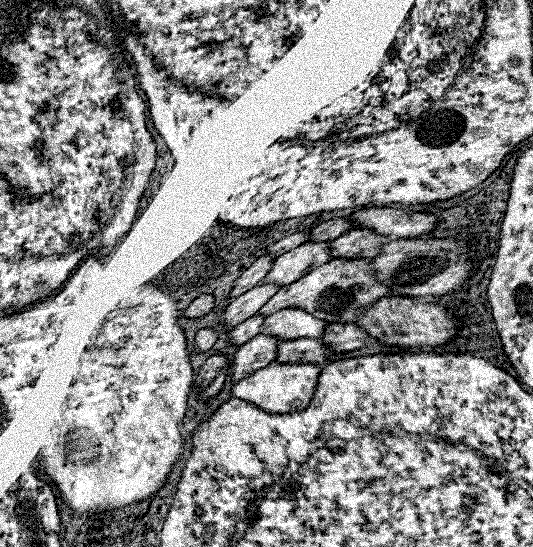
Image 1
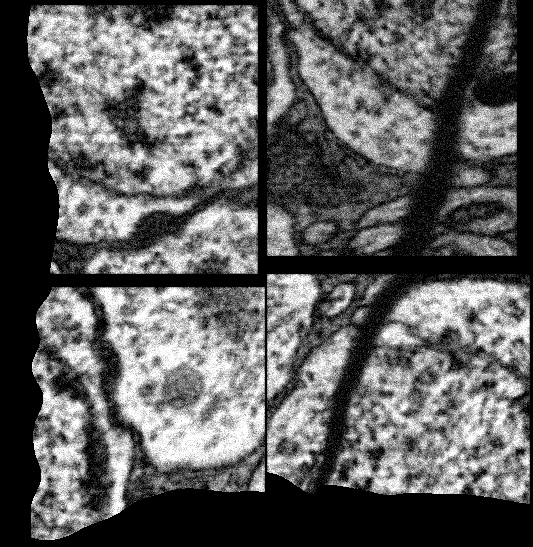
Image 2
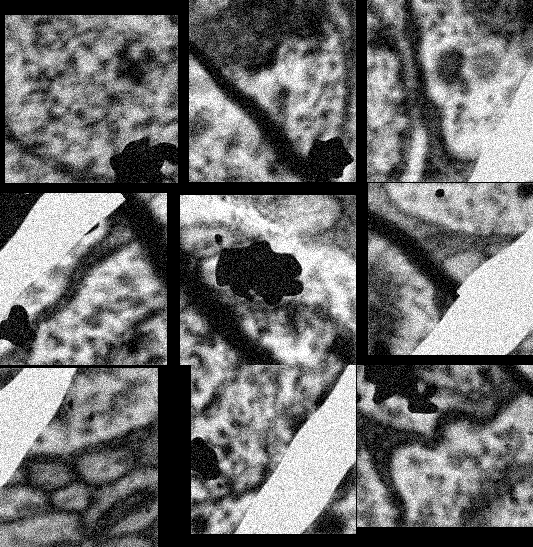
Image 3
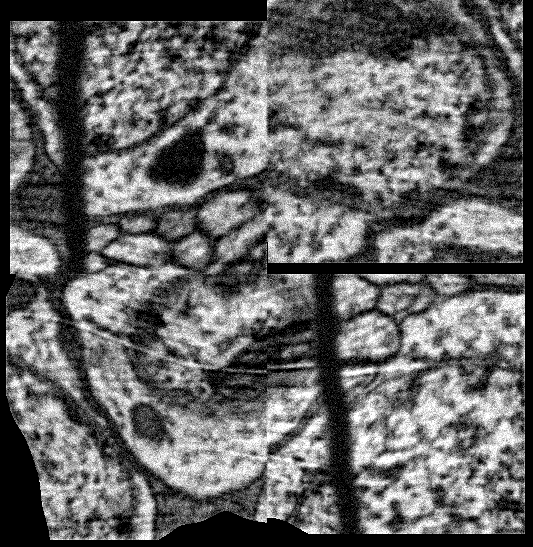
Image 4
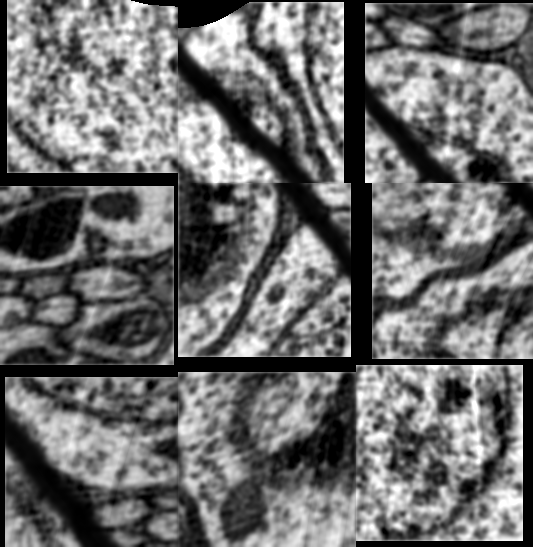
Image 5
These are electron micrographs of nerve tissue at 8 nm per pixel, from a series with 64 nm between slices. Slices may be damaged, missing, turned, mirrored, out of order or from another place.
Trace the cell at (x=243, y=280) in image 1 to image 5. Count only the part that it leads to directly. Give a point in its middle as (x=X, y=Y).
(x=129, y=512)

